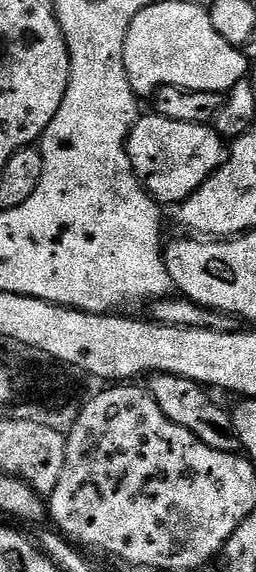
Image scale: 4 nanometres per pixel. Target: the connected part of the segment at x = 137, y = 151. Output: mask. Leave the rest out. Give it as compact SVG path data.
M156 115L138 116L129 132L125 149L129 152L131 167L145 190L154 201L165 207L176 207L186 201L196 189L203 187L205 180L227 156L226 142L216 128L195 123L175 123L175 119L163 119Z

